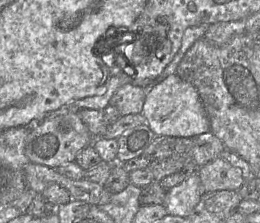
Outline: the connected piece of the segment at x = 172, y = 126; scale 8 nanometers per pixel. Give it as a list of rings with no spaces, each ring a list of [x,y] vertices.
[[[176,73],[147,92],[142,115],[155,136],[191,137],[210,131],[210,122],[197,90]]]

